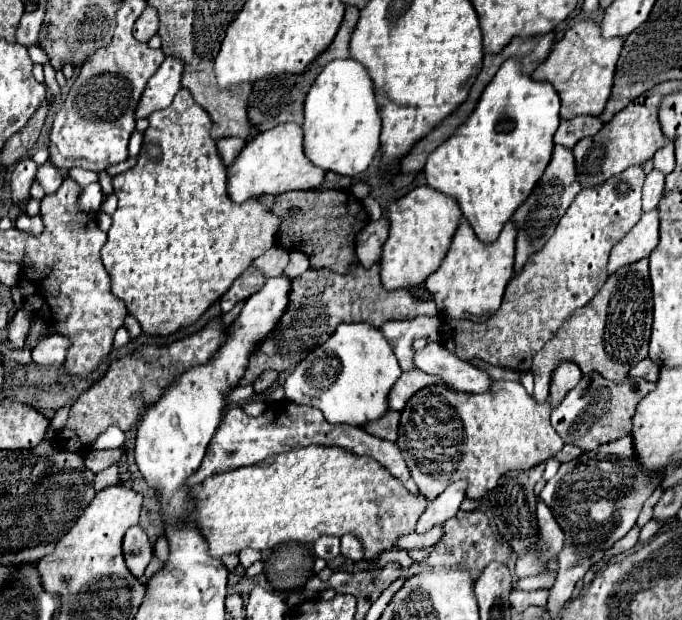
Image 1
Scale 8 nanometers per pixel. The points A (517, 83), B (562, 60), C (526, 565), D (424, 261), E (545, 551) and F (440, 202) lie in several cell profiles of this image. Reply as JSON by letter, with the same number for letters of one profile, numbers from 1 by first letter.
{"A":1,"B":2,"C":3,"D":4,"E":3,"F":4}

